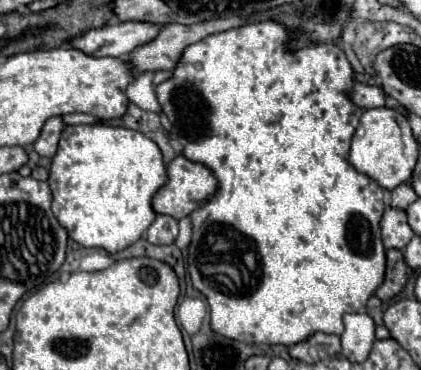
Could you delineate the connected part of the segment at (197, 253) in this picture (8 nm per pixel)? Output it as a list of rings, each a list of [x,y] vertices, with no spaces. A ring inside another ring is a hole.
[[[265,20],[265,22],[255,22],[255,24],[245,24],[239,28],[231,28],[225,32],[211,34],[191,46],[187,46],[173,68],[173,76],[159,86],[155,86],[157,100],[163,108],[163,114],[171,124],[175,124],[175,130],[167,132],[171,140],[177,140],[181,144],[181,154],[191,160],[207,166],[213,176],[217,178],[217,192],[211,196],[209,202],[199,206],[189,214],[191,224],[193,224],[193,238],[189,244],[189,274],[193,280],[193,288],[199,290],[207,302],[209,302],[209,312],[211,312],[211,328],[225,336],[233,338],[245,344],[297,344],[305,340],[307,336],[315,332],[325,332],[325,334],[341,334],[343,332],[343,314],[347,312],[365,312],[365,304],[369,296],[379,288],[383,282],[385,274],[385,248],[381,242],[381,230],[379,222],[385,212],[383,204],[383,188],[371,180],[369,176],[357,172],[349,164],[349,146],[353,132],[359,124],[359,116],[363,110],[353,104],[351,100],[351,90],[355,86],[353,80],[353,68],[349,60],[345,58],[345,52],[341,50],[339,44],[323,44],[323,42],[311,42],[305,48],[299,48],[291,52],[287,44],[291,42],[291,36],[287,32],[287,26],[275,20]],[[223,254],[239,254],[241,262],[245,268],[239,268],[241,282],[247,286],[219,286],[217,278],[223,276]]]

